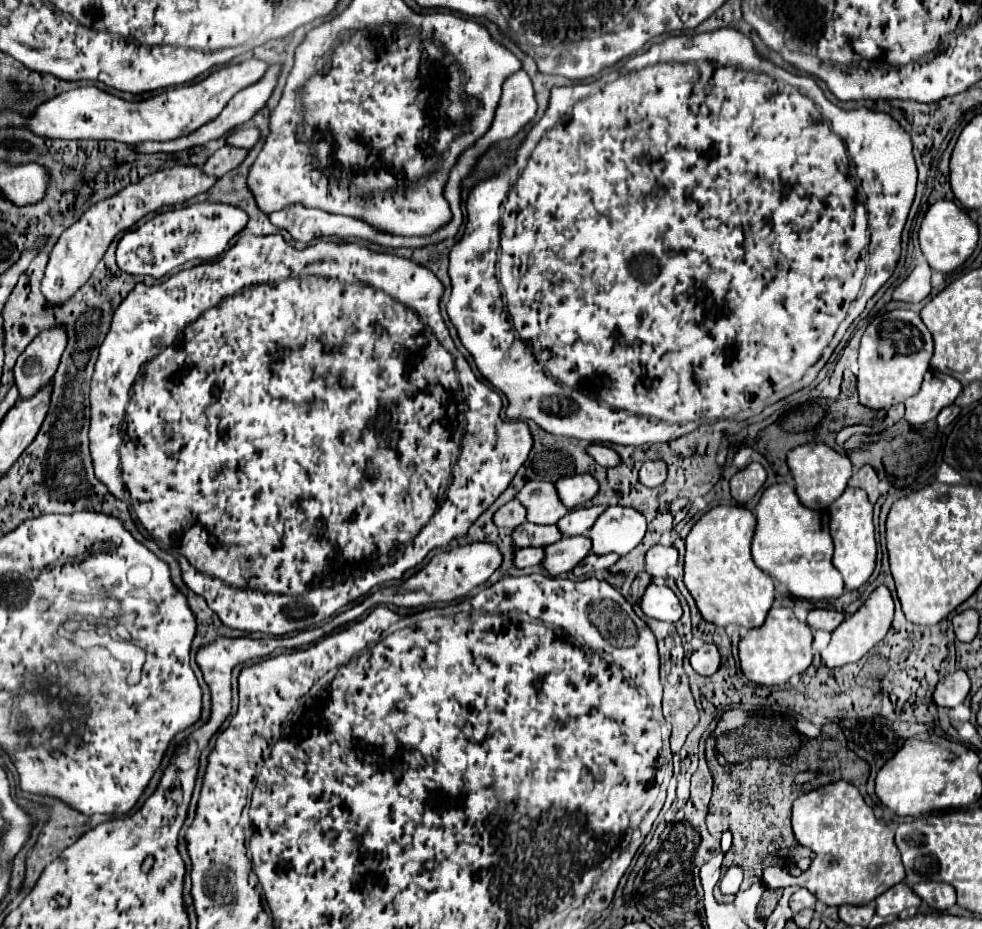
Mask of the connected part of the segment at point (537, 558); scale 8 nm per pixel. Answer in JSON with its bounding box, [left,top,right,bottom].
[514,547,544,569]

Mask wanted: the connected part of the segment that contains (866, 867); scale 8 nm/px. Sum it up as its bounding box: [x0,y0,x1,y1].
[762,781,904,907]

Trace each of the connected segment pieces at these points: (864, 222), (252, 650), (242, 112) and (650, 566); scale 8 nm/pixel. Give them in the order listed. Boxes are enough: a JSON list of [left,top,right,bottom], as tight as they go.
[[446,28,916,447],[192,637,270,747],[136,65,278,153],[646,545,678,577]]

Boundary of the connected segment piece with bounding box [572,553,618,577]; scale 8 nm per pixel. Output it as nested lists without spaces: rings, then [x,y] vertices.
[[[590,553],[588,557],[584,557],[584,561],[580,561],[580,565],[576,565],[576,569],[572,569],[572,573],[576,577],[580,577],[580,575],[586,575],[586,573],[592,573],[592,571],[608,569],[616,561],[618,561],[616,553],[608,553],[608,555],[594,555],[594,553]]]

